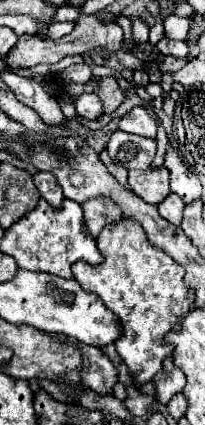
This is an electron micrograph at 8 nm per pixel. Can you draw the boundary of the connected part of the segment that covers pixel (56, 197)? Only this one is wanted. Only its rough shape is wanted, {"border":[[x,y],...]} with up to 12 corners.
{"border":[[39,171],[33,183],[41,197],[59,207],[63,191],[51,173]]}

